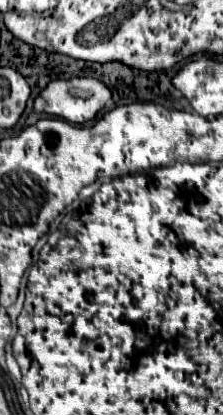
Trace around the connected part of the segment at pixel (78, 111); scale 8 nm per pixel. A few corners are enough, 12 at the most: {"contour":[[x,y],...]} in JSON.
{"contour":[[95,77],[51,81],[35,111],[87,123],[111,101]]}

